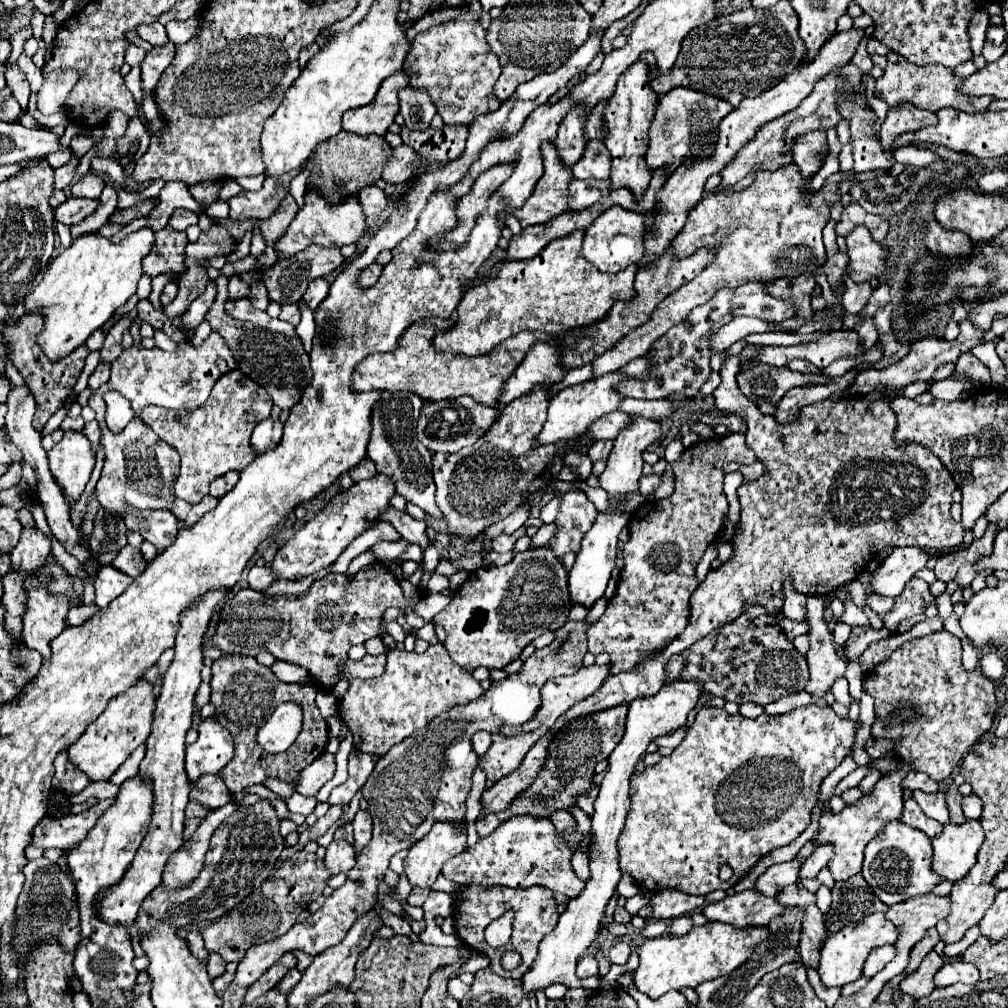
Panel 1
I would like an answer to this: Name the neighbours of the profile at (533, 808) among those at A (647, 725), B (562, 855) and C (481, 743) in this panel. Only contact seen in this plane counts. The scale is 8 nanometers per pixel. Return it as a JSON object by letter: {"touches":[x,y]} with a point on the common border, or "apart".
{"A":{"touches":[623,731]},"B":{"touches":[513,817]},"C":"apart"}

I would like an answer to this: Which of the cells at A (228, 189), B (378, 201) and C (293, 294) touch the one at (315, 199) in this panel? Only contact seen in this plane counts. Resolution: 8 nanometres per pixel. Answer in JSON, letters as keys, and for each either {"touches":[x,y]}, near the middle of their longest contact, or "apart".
{"A":"apart","B":{"touches":[361,205]},"C":{"touches":[307,247]}}

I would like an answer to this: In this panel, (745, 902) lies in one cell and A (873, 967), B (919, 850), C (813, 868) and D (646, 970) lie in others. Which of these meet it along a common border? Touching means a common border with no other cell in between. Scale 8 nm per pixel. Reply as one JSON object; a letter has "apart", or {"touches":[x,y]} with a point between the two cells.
{"A":"apart","B":"apart","C":"apart","D":{"touches":[728,923]}}

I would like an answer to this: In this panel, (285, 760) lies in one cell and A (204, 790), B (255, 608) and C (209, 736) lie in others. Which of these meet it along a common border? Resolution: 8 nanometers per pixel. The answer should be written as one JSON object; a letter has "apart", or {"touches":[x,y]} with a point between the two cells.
{"A":{"touches":[225,784]},"B":{"touches":[239,654]},"C":{"touches":[231,736]}}

